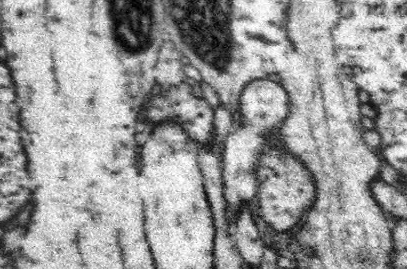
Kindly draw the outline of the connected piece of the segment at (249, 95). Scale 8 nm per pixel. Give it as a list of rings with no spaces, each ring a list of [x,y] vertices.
[[[252,80],[248,82],[242,89],[239,96],[239,108],[242,112],[242,123],[239,126],[235,126],[233,132],[225,138],[224,150],[222,155],[222,180],[224,182],[224,198],[226,201],[225,210],[227,210],[227,216],[234,217],[238,215],[240,206],[250,203],[254,193],[257,192],[257,184],[253,180],[253,162],[257,160],[257,150],[261,148],[261,133],[272,132],[278,130],[282,121],[288,112],[289,96],[284,90],[284,87],[277,82],[271,80]]]

